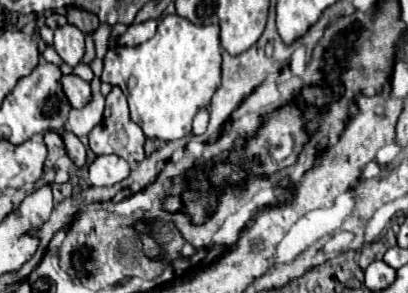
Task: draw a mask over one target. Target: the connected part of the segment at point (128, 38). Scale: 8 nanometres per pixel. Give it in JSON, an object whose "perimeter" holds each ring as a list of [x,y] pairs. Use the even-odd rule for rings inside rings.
{"perimeter":[[[147,20],[140,24],[132,24],[121,36],[119,45],[133,47],[139,45],[154,36],[158,20]]]}

